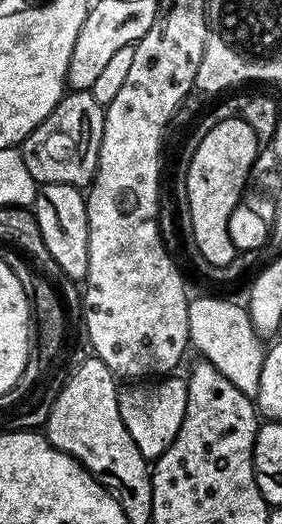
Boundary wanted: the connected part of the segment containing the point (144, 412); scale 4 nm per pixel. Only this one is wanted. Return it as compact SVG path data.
M162 376L157 380L138 380L126 384L118 391L120 404L120 420L124 420L124 428L136 440L136 448L148 460L162 455L176 440L176 432L180 432L180 420L184 420L184 408L188 404L188 388L186 378L178 376Z

